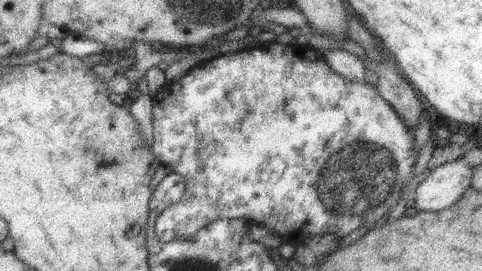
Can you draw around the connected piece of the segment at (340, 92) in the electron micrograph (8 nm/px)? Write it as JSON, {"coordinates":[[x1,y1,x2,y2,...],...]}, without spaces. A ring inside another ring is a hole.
{"coordinates":[[270,41,260,43,253,48,234,50,231,53,215,56,190,67,179,80,166,82,152,98,152,141,149,150,162,165,180,174,185,182,182,198,156,216,154,230,160,242,187,239,198,229,218,218,246,218,251,224,266,226,272,232,280,234,284,243,292,244,294,247,316,234,323,234,326,238,332,234,346,236,360,226,374,224,380,216,382,220,386,218,400,197,400,189,412,177,410,172,416,160,416,154,412,149,413,130,405,126,400,116,397,116,393,108,388,105,388,101,382,99,375,87,365,82,342,78,328,66,322,53,307,45,290,47],[338,172,350,172,354,176,334,178]]}

